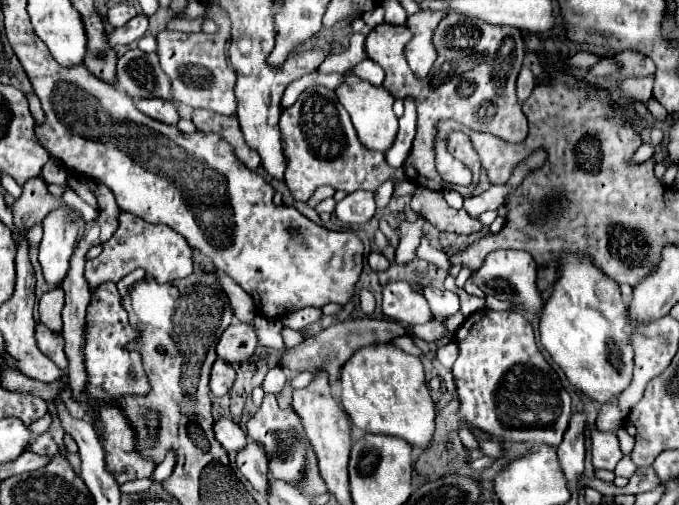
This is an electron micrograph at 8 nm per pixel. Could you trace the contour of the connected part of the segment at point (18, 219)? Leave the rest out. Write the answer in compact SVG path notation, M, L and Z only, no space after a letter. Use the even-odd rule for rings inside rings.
M30 178L30 182L24 184L22 196L14 202L12 214L14 214L14 224L20 230L26 230L32 224L40 224L42 218L58 208L62 202L54 196L48 194L46 182L42 178Z

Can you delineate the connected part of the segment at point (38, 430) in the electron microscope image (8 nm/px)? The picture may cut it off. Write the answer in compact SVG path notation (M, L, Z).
M46 414L46 416L42 416L40 420L32 422L32 424L28 426L28 430L32 432L32 436L38 436L38 434L42 434L42 432L46 432L46 430L48 430L50 422L52 422L52 416L50 416L50 414Z

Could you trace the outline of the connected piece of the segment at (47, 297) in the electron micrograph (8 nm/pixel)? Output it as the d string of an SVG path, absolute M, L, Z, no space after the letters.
M56 288L56 290L50 290L46 292L42 298L40 298L40 322L52 330L54 334L60 334L62 332L62 318L61 313L64 307L65 294Z

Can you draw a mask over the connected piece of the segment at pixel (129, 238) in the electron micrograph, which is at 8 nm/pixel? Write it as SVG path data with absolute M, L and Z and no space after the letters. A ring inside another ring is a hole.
M120 212L118 216L118 230L112 234L108 242L104 242L104 250L98 258L86 262L86 280L90 288L100 286L102 282L118 282L124 274L144 268L146 274L152 274L156 282L174 282L178 278L184 278L192 272L192 256L194 250L186 242L182 234L172 230L166 224L148 224L142 218L130 214L130 212Z

